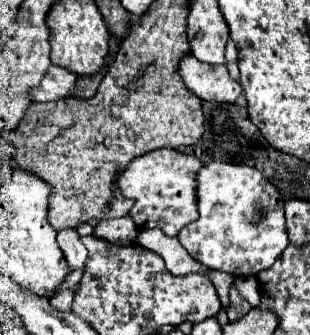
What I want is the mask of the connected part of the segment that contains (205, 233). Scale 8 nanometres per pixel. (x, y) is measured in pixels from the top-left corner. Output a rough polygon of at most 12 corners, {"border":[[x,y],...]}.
{"border":[[255,168],[197,172],[181,246],[257,276],[287,248],[283,198]]}

